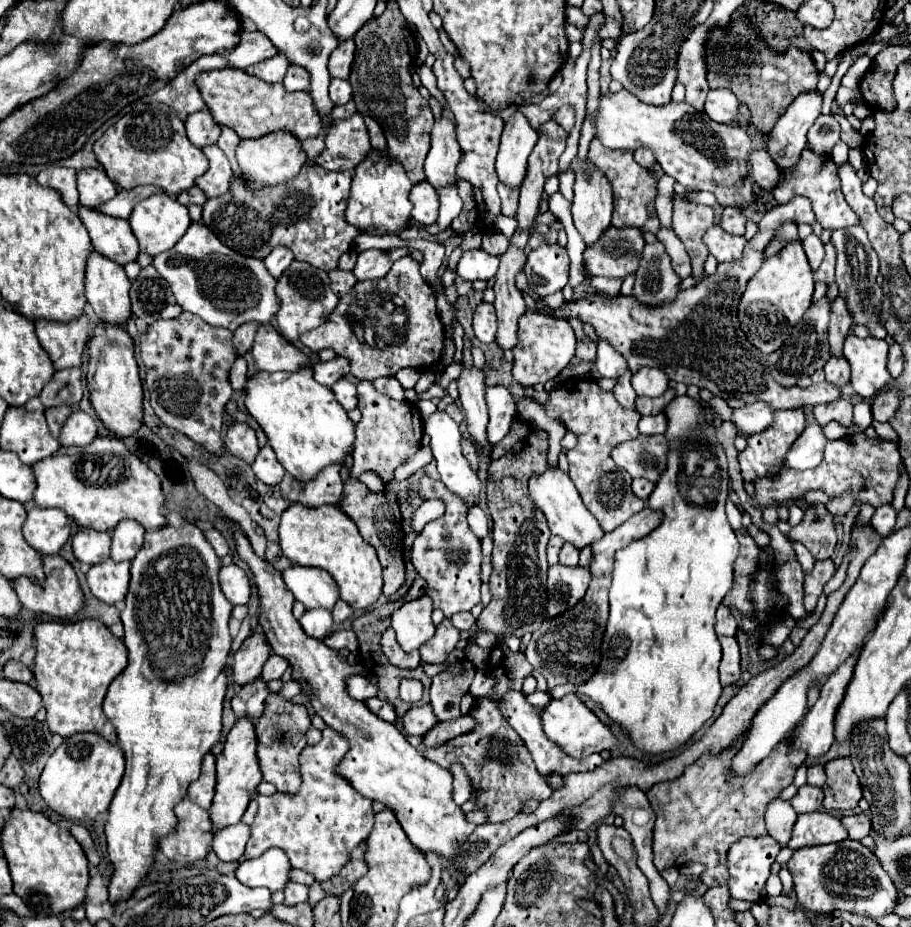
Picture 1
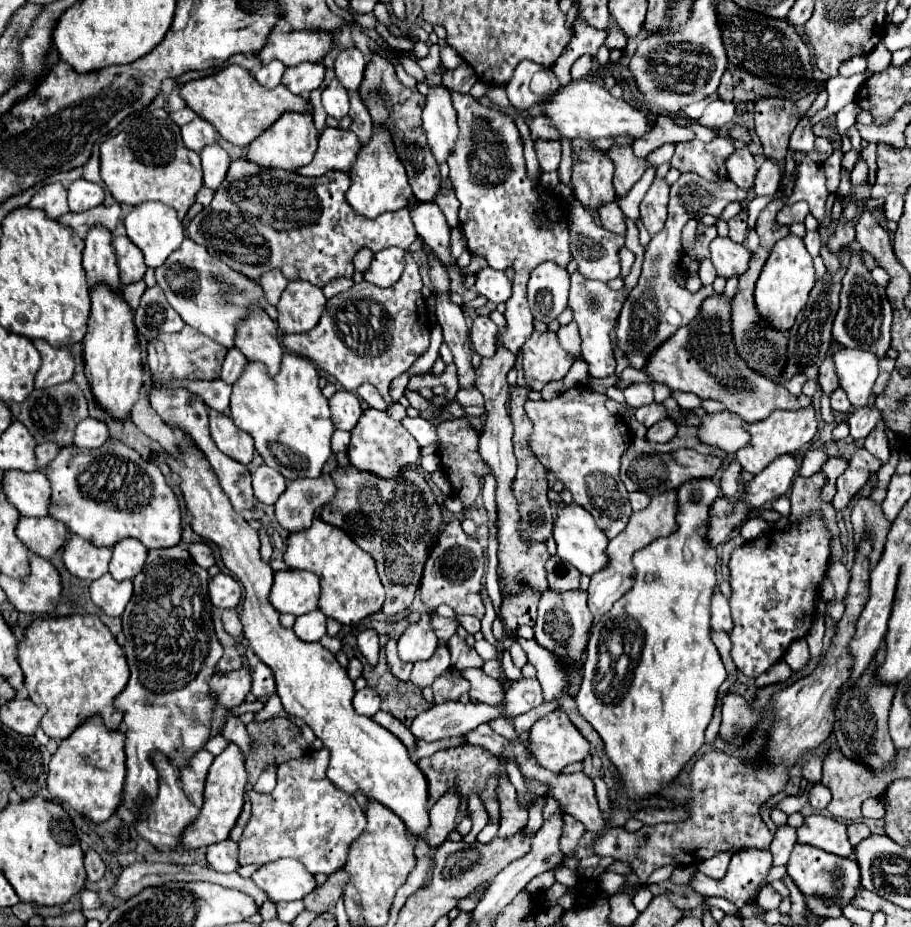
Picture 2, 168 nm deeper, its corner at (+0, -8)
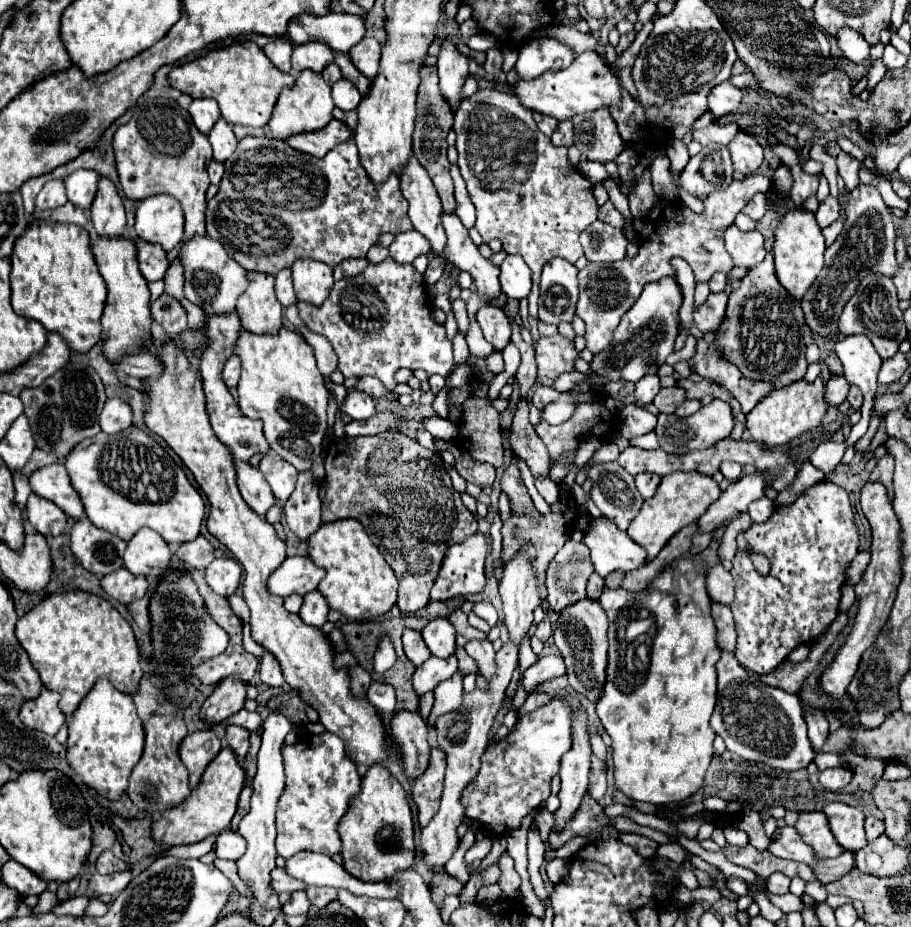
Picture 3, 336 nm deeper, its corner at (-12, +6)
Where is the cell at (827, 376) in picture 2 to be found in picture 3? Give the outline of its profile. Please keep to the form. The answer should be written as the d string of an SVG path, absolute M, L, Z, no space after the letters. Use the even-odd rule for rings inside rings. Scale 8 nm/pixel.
M831 377L825 389L825 403L831 407L839 407L847 399L847 391L849 391L849 385L845 377L837 377L837 379Z

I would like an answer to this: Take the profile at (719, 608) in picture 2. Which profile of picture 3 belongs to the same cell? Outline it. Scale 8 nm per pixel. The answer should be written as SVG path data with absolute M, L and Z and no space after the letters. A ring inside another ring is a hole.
M713 565L707 569L705 573L705 585L707 585L707 593L713 601L719 601L723 605L729 605L733 601L733 577L729 571L723 569L723 565Z

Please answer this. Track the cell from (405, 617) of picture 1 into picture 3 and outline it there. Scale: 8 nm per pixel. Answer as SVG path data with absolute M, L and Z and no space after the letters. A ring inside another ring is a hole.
M447 619L429 621L421 635L435 657L445 659L455 653L455 627Z

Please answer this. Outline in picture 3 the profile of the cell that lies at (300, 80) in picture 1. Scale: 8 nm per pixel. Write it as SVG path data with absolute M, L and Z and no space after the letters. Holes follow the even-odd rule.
M311 41L307 45L297 45L297 47L293 47L293 57L291 57L293 71L291 73L297 75L303 69L311 69L315 73L321 73L333 59L335 59L335 55L321 41Z

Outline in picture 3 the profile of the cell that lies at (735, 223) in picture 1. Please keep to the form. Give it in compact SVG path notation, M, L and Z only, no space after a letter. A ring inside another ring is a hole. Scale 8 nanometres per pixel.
M755 193L755 197L747 203L747 207L743 207L743 213L749 215L751 219L759 221L765 213L765 193Z

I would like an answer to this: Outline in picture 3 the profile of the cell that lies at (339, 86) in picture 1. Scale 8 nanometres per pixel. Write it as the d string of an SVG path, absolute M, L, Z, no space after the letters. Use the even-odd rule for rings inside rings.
M339 79L337 83L333 83L333 101L335 107L343 109L343 111L353 111L357 109L359 101L361 101L361 93L355 85L351 85L351 81L347 79Z

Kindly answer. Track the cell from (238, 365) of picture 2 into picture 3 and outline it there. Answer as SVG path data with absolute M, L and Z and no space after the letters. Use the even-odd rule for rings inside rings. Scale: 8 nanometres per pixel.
M229 357L223 369L223 383L231 389L235 387L239 381L239 361L235 361L235 357Z

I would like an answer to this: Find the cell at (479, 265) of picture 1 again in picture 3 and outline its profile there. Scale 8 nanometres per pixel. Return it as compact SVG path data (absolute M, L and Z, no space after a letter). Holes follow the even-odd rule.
M509 255L501 263L501 289L509 299L525 299L531 293L531 269L519 255Z

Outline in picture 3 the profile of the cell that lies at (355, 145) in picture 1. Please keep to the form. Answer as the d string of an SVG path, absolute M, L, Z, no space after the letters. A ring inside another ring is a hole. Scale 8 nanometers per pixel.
M333 119L327 127L315 131L315 133L291 135L285 139L285 143L297 151L303 151L303 153L309 153L315 157L323 157L329 149L333 149L335 145L339 145L347 139L351 139L351 131L347 129L347 125Z

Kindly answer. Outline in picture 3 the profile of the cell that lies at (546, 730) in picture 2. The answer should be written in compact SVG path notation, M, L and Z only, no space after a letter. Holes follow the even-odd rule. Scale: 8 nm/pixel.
M557 697L551 699L547 705L537 707L535 711L521 715L515 727L509 731L505 739L489 741L485 753L481 755L481 769L477 777L467 785L461 793L461 805L465 807L465 815L469 819L479 821L485 829L489 829L489 835L507 835L513 829L521 827L521 821L537 807L543 805L543 801L551 795L551 777L559 773L561 757L571 749L571 713L567 701L559 701Z

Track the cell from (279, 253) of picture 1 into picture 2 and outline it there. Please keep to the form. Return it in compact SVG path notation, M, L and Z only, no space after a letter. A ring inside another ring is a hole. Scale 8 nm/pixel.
M267 271L265 275L261 275L259 283L261 283L263 291L267 293L269 303L277 305L277 301L279 301L279 297L281 297L283 289L287 287L287 279L281 275L281 271Z

